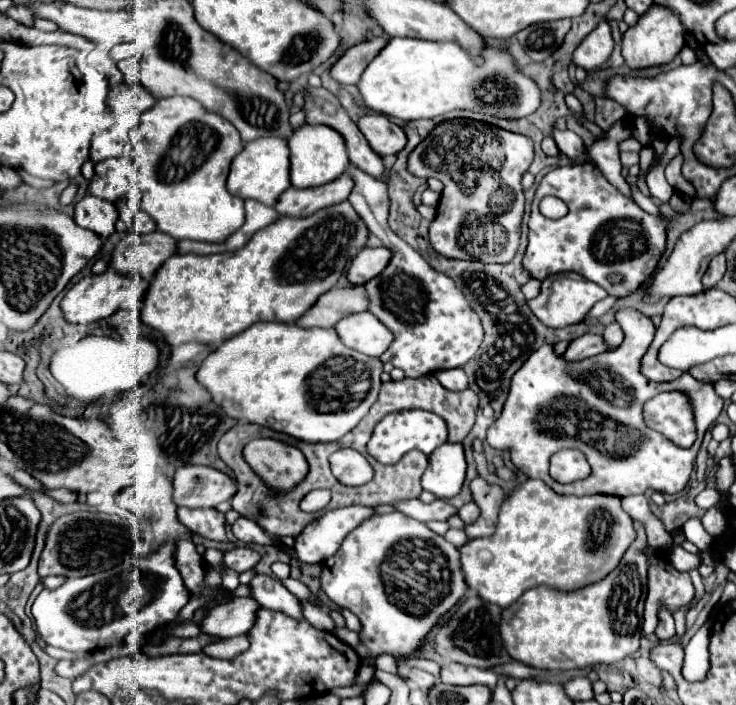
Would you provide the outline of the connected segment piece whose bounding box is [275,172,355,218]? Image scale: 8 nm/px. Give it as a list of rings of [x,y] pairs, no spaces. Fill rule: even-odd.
[[[345,172],[337,180],[333,180],[331,184],[323,184],[323,186],[315,186],[315,188],[307,188],[307,190],[297,190],[291,186],[289,190],[285,190],[281,194],[281,198],[275,204],[275,210],[281,216],[305,218],[305,216],[315,214],[321,208],[335,206],[335,204],[347,200],[353,184],[355,182]]]

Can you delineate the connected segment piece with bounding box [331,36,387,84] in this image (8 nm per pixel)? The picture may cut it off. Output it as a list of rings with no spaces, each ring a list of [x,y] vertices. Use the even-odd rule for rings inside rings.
[[[379,36],[351,46],[331,68],[331,76],[341,84],[357,84],[363,68],[367,68],[367,62],[371,62],[383,50],[383,44],[387,44],[387,40]]]

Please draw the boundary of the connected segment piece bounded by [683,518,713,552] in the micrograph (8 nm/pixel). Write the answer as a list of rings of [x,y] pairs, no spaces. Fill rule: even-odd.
[[[689,518],[685,524],[683,524],[683,532],[685,532],[685,538],[689,542],[693,542],[699,550],[709,550],[711,544],[713,544],[713,538],[703,530],[701,526],[701,520],[699,518]]]

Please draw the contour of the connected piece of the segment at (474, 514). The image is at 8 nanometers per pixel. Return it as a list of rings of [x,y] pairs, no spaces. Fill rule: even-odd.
[[[469,502],[469,504],[465,504],[463,508],[459,508],[459,518],[461,518],[465,524],[475,522],[475,520],[479,518],[479,508],[477,508],[477,504]]]

